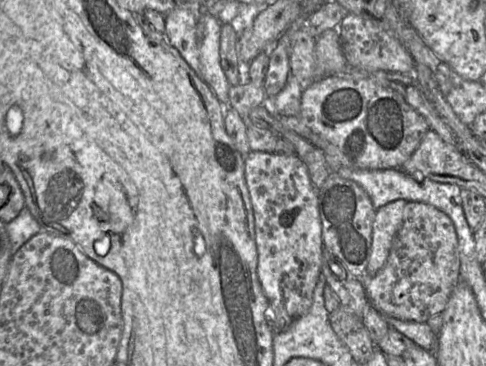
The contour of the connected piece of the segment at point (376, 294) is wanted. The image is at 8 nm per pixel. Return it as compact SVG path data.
M407 202L403 210L402 225L393 239L387 260L365 288L368 302L383 316L426 323L446 308L452 290L460 281L459 268L458 240L452 220L429 204Z

